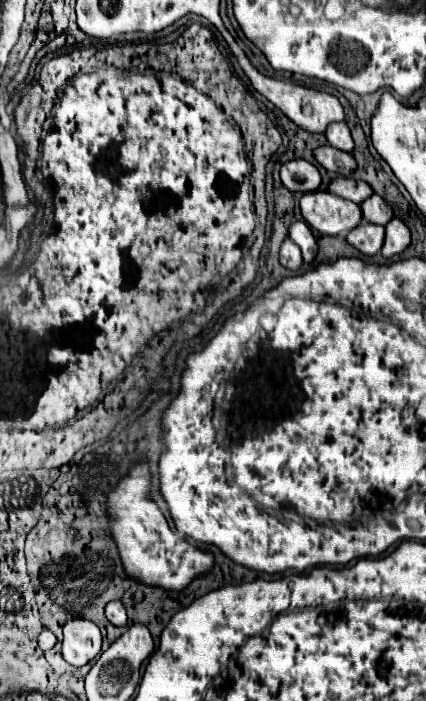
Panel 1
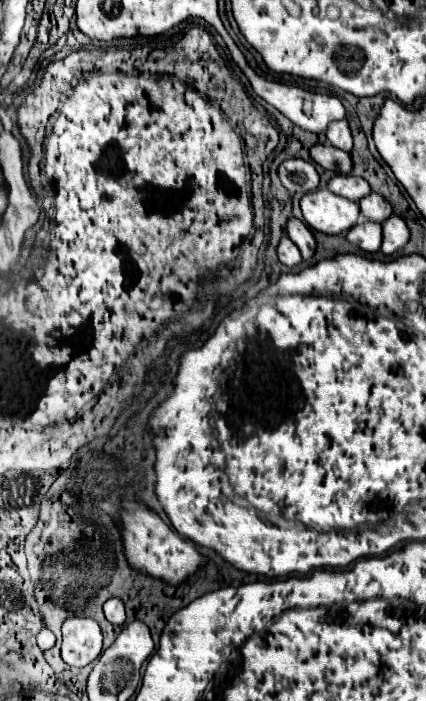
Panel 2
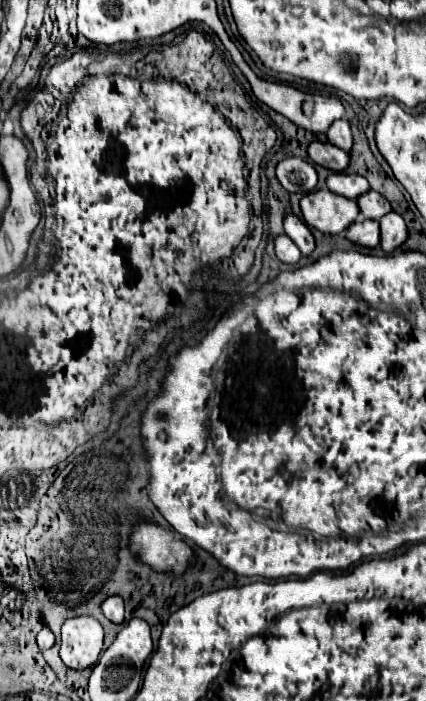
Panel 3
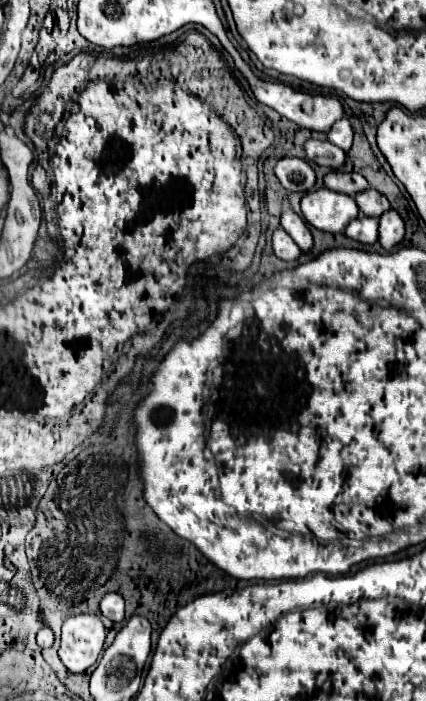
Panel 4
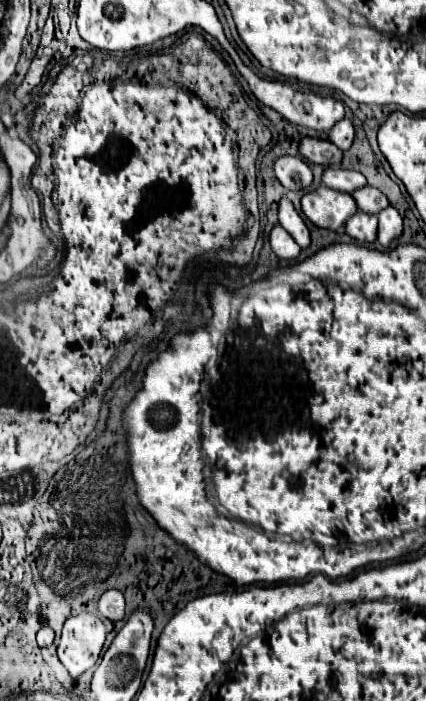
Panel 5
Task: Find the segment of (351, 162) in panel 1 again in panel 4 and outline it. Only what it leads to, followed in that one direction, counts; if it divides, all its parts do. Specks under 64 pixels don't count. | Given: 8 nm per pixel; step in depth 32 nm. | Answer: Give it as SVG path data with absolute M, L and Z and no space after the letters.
M308 140L306 146L306 158L318 166L326 166L326 168L332 168L332 170L338 170L344 166L344 160L346 160L346 154L336 148L334 144L330 142L320 142L320 140Z

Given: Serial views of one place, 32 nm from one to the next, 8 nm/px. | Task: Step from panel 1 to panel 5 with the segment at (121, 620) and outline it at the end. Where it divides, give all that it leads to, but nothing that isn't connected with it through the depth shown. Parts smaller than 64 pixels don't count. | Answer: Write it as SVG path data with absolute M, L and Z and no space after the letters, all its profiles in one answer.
M108 590L98 600L98 612L102 618L120 622L124 618L124 596L118 590Z

